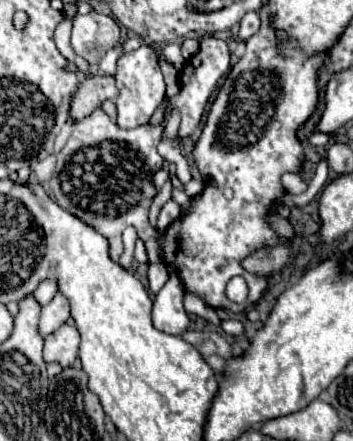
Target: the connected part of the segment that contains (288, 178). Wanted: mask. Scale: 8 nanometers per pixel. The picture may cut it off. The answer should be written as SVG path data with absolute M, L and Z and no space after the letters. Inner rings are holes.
M284 173L282 175L282 185L284 185L284 191L292 193L292 195L298 195L298 193L306 191L306 183L300 179L298 173Z

